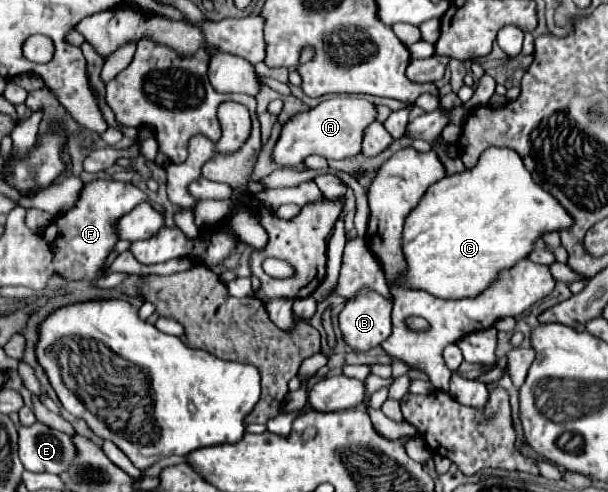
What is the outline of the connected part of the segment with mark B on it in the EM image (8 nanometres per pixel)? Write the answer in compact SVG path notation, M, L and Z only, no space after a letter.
M361 288L339 314L345 342L363 352L379 346L391 334L391 308L391 298L385 298L371 288Z

